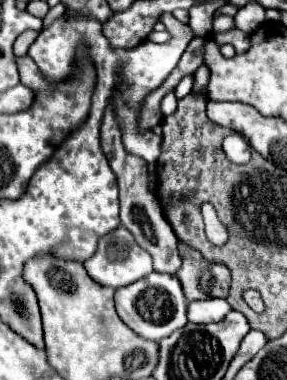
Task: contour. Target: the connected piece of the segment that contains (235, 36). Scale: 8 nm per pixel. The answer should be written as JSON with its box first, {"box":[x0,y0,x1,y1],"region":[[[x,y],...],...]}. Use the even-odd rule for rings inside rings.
{"box":[212,29,250,53],"region":[[[240,29],[212,35],[212,39],[218,41],[218,45],[224,45],[224,43],[234,45],[236,47],[236,53],[246,53],[246,49],[250,49],[250,35],[244,33],[244,31],[240,31]]]}

